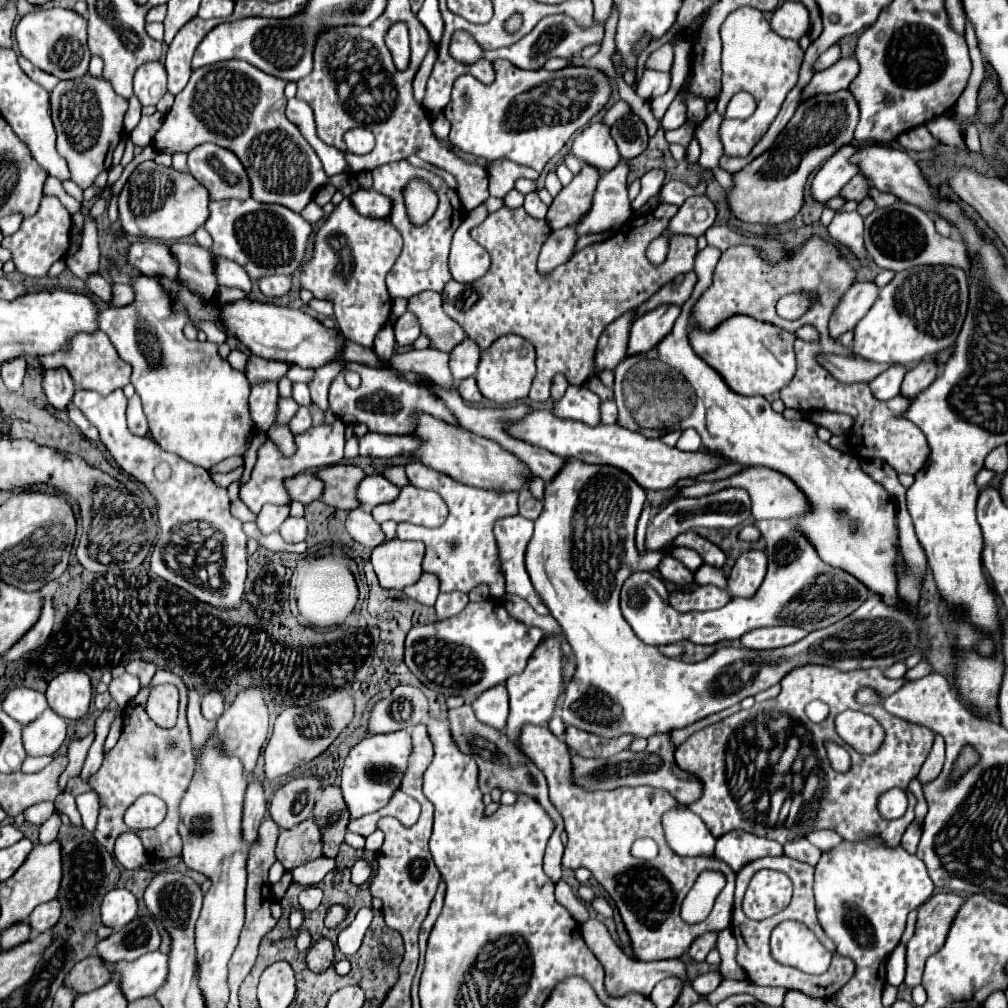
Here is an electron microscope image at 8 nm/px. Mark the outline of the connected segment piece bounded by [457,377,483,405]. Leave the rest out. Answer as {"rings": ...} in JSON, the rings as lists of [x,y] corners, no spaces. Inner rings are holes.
{"rings":[[[471,377],[471,379],[465,379],[465,381],[461,381],[461,385],[457,387],[457,391],[459,391],[459,395],[463,397],[463,401],[467,401],[467,403],[481,403],[481,393],[479,393],[479,389],[477,389],[477,383],[475,383],[475,379]]]}

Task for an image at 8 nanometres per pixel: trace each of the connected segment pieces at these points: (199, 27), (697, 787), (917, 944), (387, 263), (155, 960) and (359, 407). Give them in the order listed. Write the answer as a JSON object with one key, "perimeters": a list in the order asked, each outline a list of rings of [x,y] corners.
{"perimeters":[[[[195,17],[187,25],[181,27],[181,31],[175,35],[173,43],[167,49],[165,57],[165,71],[167,71],[167,93],[177,95],[189,81],[191,75],[191,59],[201,43],[201,39],[219,25],[217,19],[201,19]]],[[[695,723],[688,725],[682,729],[673,731],[669,737],[651,737],[649,745],[645,751],[641,753],[631,753],[631,751],[621,751],[609,759],[583,759],[577,757],[575,753],[571,753],[571,775],[573,775],[573,783],[579,785],[585,791],[611,791],[617,787],[635,787],[635,785],[651,785],[657,789],[663,789],[667,793],[671,793],[673,797],[677,797],[679,803],[689,805],[693,801],[699,799],[701,795],[701,783],[697,777],[683,773],[673,759],[673,745],[669,745],[671,741],[675,748],[682,744],[692,734],[699,731],[693,727]]],[[[933,895],[919,907],[919,919],[915,935],[907,943],[907,975],[905,985],[917,987],[921,983],[921,973],[925,959],[945,943],[949,925],[961,907],[963,897],[959,895]]],[[[343,199],[333,209],[333,213],[327,217],[327,221],[323,221],[319,231],[315,233],[313,255],[301,267],[301,287],[309,289],[313,293],[313,297],[327,299],[333,303],[337,325],[347,339],[351,339],[363,347],[373,347],[375,335],[389,321],[391,297],[385,289],[385,277],[387,277],[389,269],[393,267],[397,253],[401,253],[401,233],[397,233],[397,229],[393,225],[389,225],[389,219],[361,217],[353,209],[351,201]]],[[[151,951],[135,961],[119,961],[113,965],[111,973],[127,1001],[155,995],[155,991],[165,983],[167,955],[161,951]]],[[[349,363],[349,369],[357,371],[361,375],[359,389],[351,389],[345,383],[343,375],[337,377],[331,383],[331,389],[329,389],[329,409],[341,421],[345,421],[345,425],[365,423],[367,429],[375,431],[375,433],[405,435],[405,433],[413,433],[413,429],[417,425],[417,417],[421,413],[429,413],[435,419],[439,419],[439,421],[443,421],[447,425],[453,425],[453,427],[459,425],[455,415],[443,403],[443,399],[439,399],[435,395],[435,391],[431,389],[429,377],[423,377],[419,383],[411,383],[399,373],[387,371],[387,369],[381,371],[377,367],[369,367],[369,365],[361,365],[361,363]]]]}

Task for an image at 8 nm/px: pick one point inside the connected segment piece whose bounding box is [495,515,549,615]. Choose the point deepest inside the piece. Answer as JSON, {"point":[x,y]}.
{"point":[513,533]}

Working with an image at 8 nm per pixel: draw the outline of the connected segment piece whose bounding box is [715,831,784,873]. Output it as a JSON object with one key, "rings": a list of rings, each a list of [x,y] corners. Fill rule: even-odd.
{"rings":[[[733,831],[717,839],[715,857],[725,861],[733,873],[739,873],[747,863],[757,861],[761,857],[781,856],[784,854],[783,846],[776,841],[761,839],[757,835],[745,831]]]}

